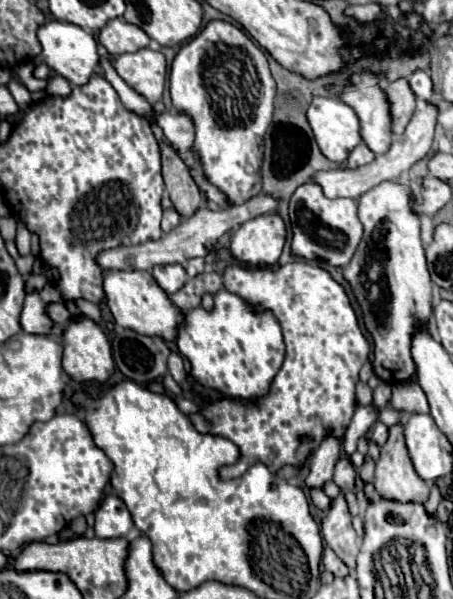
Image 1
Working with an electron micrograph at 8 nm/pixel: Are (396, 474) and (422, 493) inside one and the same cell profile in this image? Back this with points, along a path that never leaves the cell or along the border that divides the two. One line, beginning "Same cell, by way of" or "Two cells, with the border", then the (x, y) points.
Same cell, by way of (409, 482)

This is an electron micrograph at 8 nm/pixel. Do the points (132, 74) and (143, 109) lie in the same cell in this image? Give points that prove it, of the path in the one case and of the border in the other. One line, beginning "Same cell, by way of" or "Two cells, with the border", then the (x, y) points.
Two cells, with the border (112, 63), (115, 72), (135, 92), (141, 94), (152, 105)

